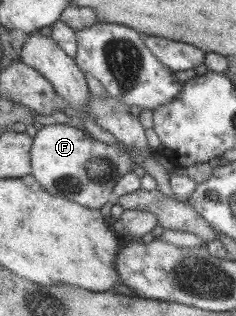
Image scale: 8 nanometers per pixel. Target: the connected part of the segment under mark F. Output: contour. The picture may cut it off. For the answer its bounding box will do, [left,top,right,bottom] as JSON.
[30,124,145,210]

